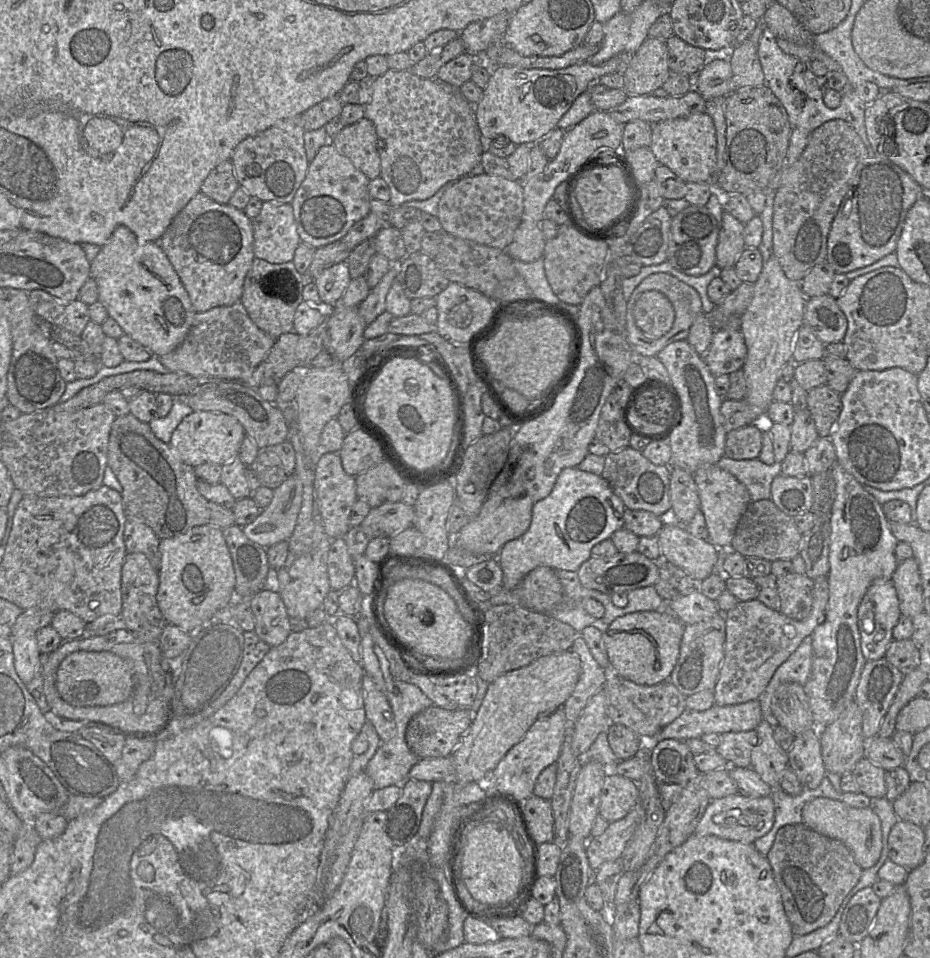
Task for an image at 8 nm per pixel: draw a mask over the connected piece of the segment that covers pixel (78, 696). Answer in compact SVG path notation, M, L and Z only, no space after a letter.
M78 650L67 655L56 672L56 689L63 700L75 706L112 705L127 700L135 687L131 663L111 651Z

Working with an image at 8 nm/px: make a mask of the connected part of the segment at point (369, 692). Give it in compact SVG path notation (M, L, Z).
M367 675L363 677L363 696L366 720L373 724L381 742L388 742L395 735L396 724L394 714L385 693L379 691L372 679Z

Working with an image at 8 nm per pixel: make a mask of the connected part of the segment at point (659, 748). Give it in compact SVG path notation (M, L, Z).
M664 739L651 745L650 764L665 811L687 783L701 774L688 746L684 741L676 739Z

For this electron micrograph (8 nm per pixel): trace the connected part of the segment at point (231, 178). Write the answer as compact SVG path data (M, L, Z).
M226 160L209 173L201 185L200 192L217 203L228 204L239 186L233 164L231 160Z

